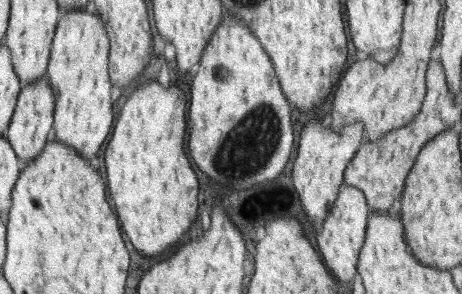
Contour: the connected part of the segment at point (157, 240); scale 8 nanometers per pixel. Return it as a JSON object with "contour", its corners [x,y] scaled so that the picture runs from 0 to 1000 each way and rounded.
{"contour":[[[318,276],[297,296],[294,310],[273,333],[271,354],[255,384],[251,432],[245,435],[242,473],[227,510],[227,585],[232,585],[236,660],[249,680],[253,728],[262,735],[262,762],[271,762],[271,796],[279,823],[297,844],[301,871],[314,871],[323,891],[340,871],[361,871],[366,850],[396,810],[396,796],[426,748],[426,592],[409,551],[400,517],[400,388],[405,388],[400,333],[387,289],[368,289],[357,303],[342,276]]]}

